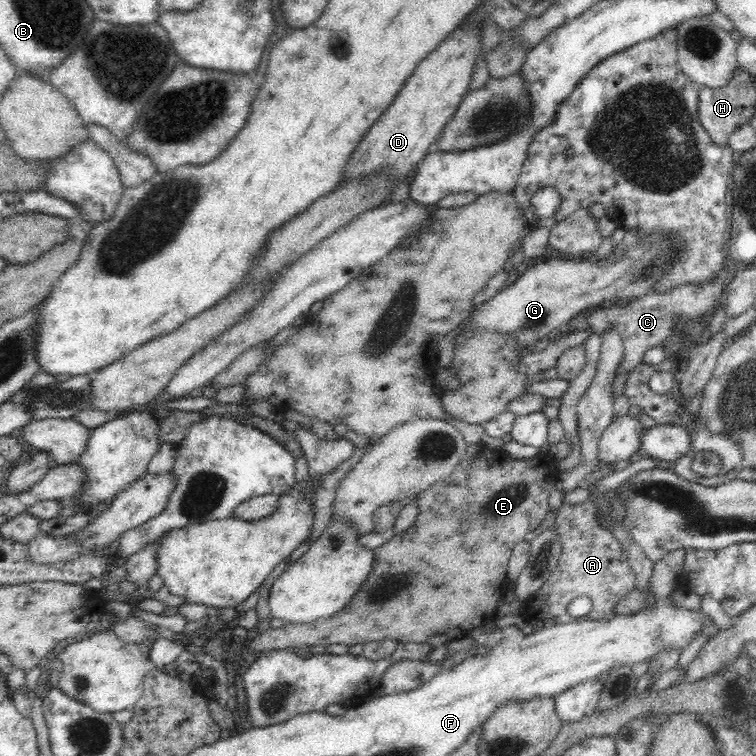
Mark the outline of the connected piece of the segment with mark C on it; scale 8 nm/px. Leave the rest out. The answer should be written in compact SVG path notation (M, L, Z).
M726 266L719 272L719 275L709 283L702 285L680 285L665 293L648 292L639 299L631 301L625 307L603 305L584 312L577 317L570 325L571 329L576 327L590 327L593 333L602 336L607 329L616 329L622 337L624 346L624 359L620 362L617 376L624 376L632 371L638 364L641 364L648 348L662 347L662 344L674 330L684 327L684 322L694 320L702 314L712 313L718 304L718 298L724 294L724 286L730 280L726 278Z

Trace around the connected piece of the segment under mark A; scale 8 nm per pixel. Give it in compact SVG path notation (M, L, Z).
M592 499L576 505L564 504L555 512L553 526L560 535L562 554L550 578L529 598L521 615L533 624L535 630L578 620L568 614L567 607L574 598L583 595L588 596L593 605L590 613L583 616L584 620L612 618L616 604L636 587L635 575L624 559L620 543L614 539L610 529L604 527L602 520L600 508Z

